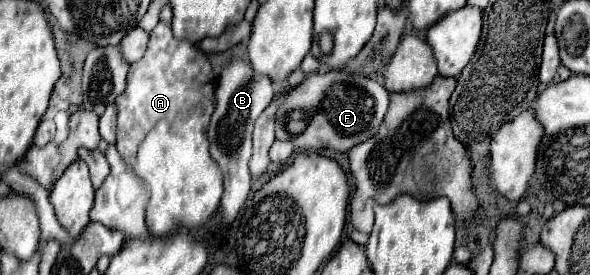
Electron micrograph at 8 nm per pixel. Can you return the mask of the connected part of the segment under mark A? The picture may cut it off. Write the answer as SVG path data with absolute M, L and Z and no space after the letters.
M159 21L157 27L149 33L149 45L145 55L139 61L131 63L127 75L127 89L115 99L117 107L115 147L123 157L123 161L127 163L127 167L149 187L145 223L149 233L155 237L173 233L179 225L185 225L189 229L201 227L219 207L219 199L223 193L221 173L209 155L209 141L207 141L207 125L215 109L213 85L215 75L211 63L207 55L199 49L199 45L191 45L189 41L177 39L171 33L171 25Z

